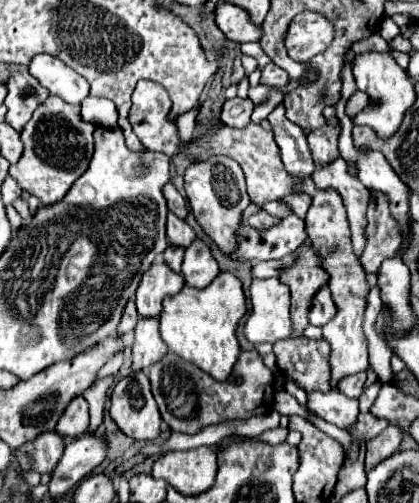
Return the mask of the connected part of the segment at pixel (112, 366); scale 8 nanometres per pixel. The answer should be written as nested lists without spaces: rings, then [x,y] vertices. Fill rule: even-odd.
[[[120,352],[118,355],[116,355],[114,358],[112,358],[100,371],[98,371],[95,379],[93,382],[90,384],[90,387],[92,387],[96,381],[105,378],[107,375],[113,375],[116,374],[120,367],[123,364],[123,355],[122,352]]]

